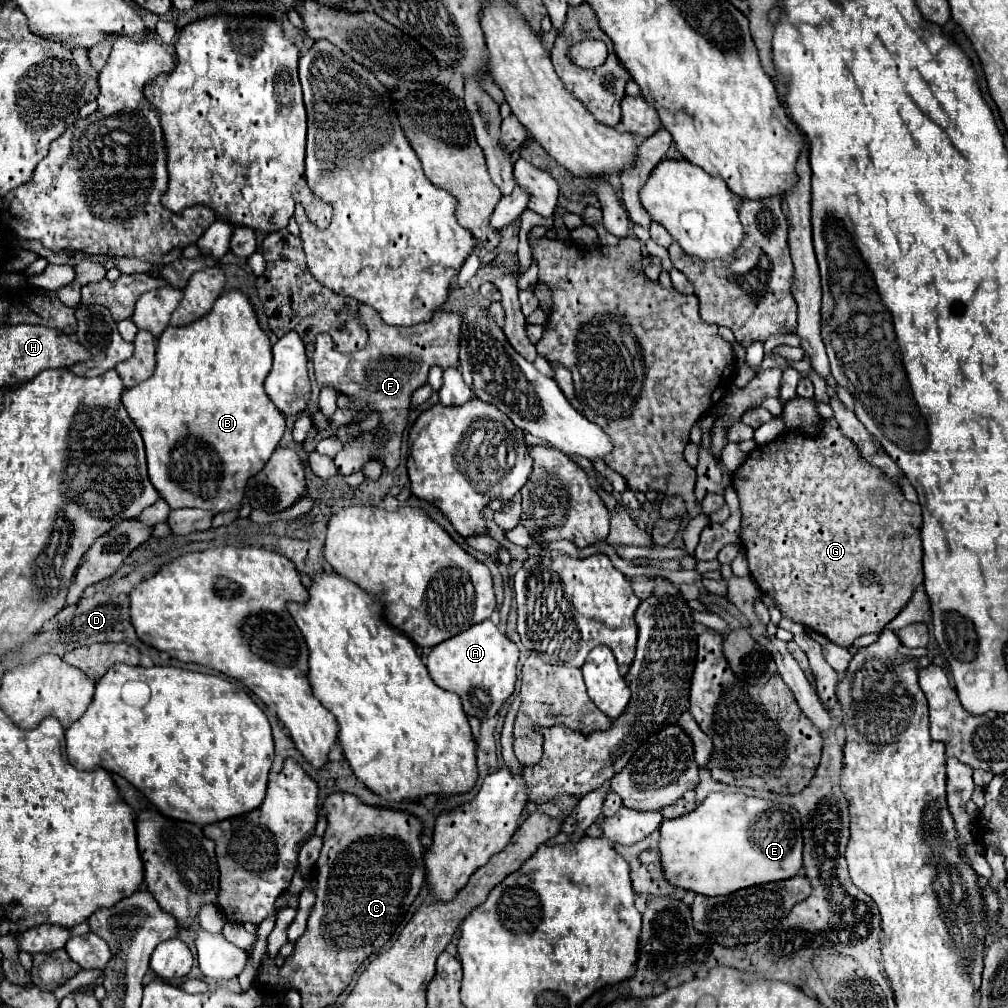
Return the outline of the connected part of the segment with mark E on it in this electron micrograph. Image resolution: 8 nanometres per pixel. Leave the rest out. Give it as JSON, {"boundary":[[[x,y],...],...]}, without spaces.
{"boundary":[[[711,793],[691,813],[663,819],[659,853],[665,879],[697,895],[719,897],[761,883],[791,879],[803,865],[801,821],[795,809],[743,793]]]}

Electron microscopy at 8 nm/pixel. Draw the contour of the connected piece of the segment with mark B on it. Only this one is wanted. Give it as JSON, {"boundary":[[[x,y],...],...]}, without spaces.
{"boundary":[[[237,289],[221,295],[213,309],[199,321],[163,331],[157,341],[157,367],[153,377],[127,389],[121,401],[141,431],[149,479],[171,509],[197,507],[211,513],[241,509],[247,479],[265,467],[285,433],[283,413],[263,391],[271,361],[271,343],[259,327],[249,299]]]}

